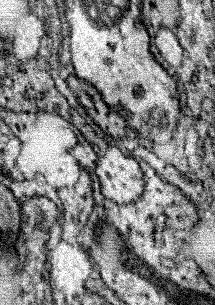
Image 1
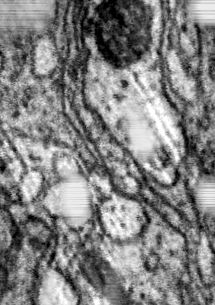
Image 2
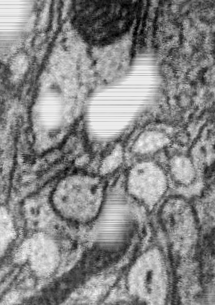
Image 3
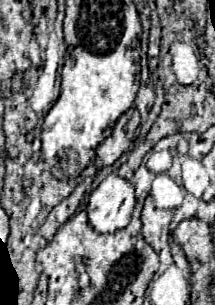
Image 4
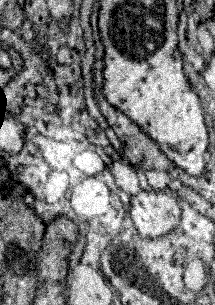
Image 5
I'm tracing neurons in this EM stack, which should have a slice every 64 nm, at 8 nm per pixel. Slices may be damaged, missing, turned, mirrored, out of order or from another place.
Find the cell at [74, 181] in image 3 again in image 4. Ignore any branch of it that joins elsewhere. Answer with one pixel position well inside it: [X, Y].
[108, 207]

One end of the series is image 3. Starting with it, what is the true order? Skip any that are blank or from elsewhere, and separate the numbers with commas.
3, 5, 2, 1, 4

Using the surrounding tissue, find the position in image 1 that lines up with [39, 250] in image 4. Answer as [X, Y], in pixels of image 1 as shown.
[192, 208]

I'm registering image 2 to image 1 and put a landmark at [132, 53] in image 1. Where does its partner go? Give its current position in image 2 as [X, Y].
[143, 89]

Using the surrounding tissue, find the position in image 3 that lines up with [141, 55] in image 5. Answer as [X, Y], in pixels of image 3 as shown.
[98, 35]

